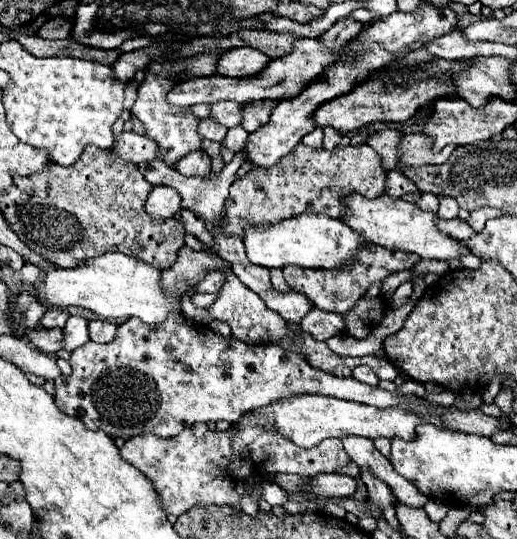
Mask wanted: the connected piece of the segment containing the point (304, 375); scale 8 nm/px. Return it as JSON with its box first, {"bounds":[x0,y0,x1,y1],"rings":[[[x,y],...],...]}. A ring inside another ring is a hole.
{"bounds":[53,315,425,439],"rings":[[[173,315],[157,327],[149,327],[141,323],[141,319],[127,319],[123,325],[119,325],[117,335],[111,343],[99,345],[89,341],[71,353],[69,363],[73,367],[73,373],[69,377],[57,377],[55,381],[53,397],[57,407],[63,413],[81,419],[89,429],[101,429],[109,437],[123,437],[123,439],[131,439],[143,433],[153,433],[157,437],[175,437],[183,427],[191,427],[193,423],[199,421],[217,423],[223,419],[233,425],[249,411],[305,393],[357,401],[379,409],[401,405],[405,409],[425,411],[425,407],[421,407],[415,395],[389,393],[379,387],[365,385],[353,377],[341,379],[329,375],[321,369],[309,367],[309,363],[301,359],[301,355],[297,355],[295,351],[283,349],[275,343],[255,345],[255,343],[241,343],[237,337],[221,337],[213,329],[191,323],[181,315],[177,317]]]}

